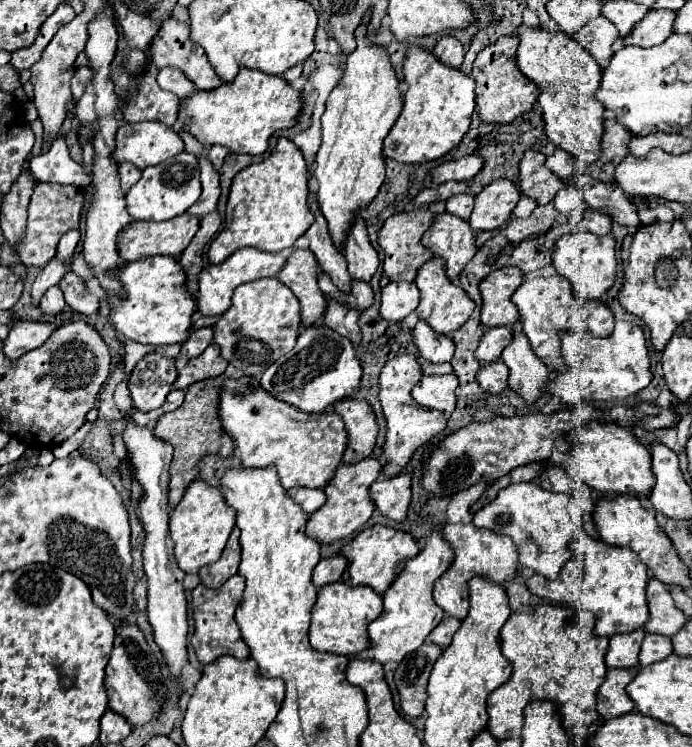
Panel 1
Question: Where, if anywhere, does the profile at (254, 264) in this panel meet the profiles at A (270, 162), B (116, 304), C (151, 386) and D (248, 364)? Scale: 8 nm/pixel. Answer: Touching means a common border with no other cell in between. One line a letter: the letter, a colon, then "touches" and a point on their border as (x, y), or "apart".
A: touches (244, 247)
B: touches (195, 305)
C: apart
D: touches (235, 289)

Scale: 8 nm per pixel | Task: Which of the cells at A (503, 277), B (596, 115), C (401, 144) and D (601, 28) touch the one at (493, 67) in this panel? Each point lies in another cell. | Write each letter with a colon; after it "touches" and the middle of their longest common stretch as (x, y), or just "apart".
A: apart
B: touches (522, 72)
C: touches (474, 91)
D: apart

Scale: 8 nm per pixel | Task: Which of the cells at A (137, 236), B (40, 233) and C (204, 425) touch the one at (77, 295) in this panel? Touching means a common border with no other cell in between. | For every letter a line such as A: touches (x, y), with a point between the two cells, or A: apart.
A: apart
B: apart
C: apart

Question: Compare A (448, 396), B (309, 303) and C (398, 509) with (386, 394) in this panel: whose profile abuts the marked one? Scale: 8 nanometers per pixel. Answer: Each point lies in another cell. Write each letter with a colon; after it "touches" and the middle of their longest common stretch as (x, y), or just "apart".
A: touches (421, 405)
B: apart
C: touches (394, 476)

